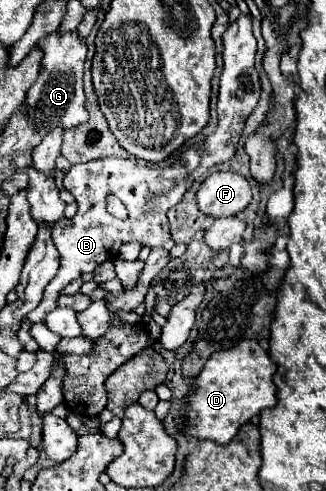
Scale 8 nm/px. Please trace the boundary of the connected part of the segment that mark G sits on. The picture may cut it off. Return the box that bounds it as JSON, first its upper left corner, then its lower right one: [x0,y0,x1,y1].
[24,33,88,135]

